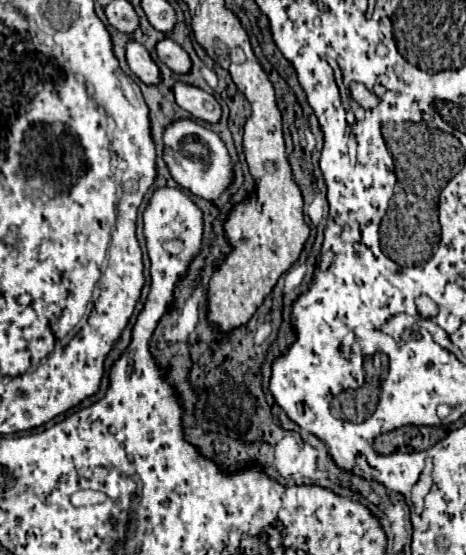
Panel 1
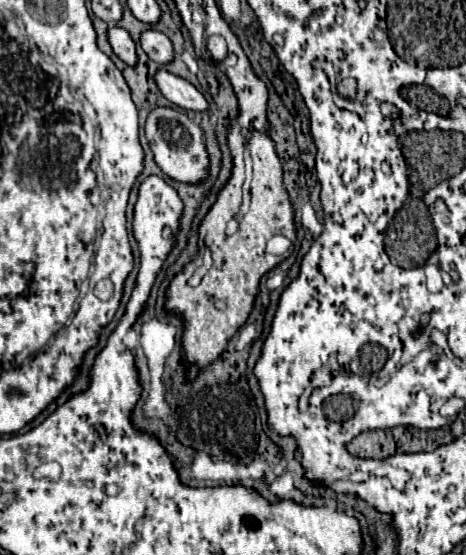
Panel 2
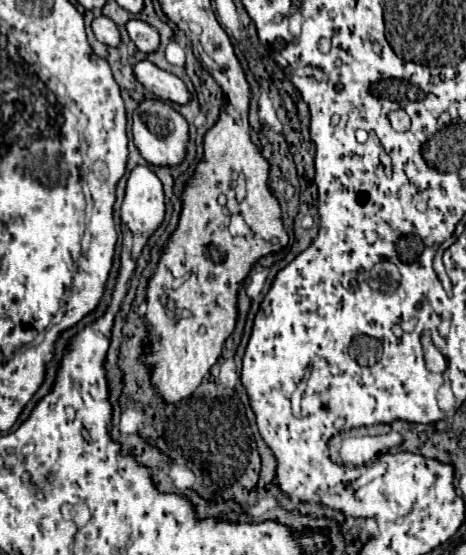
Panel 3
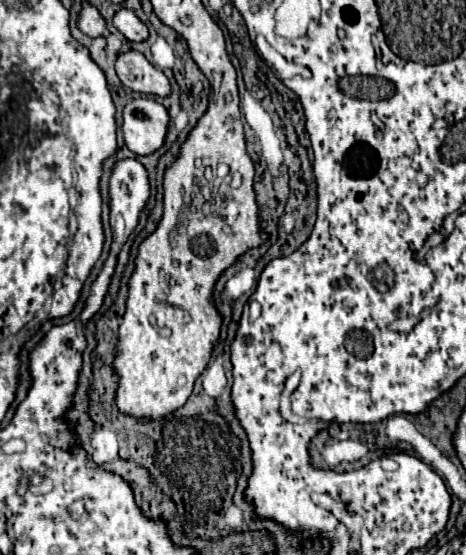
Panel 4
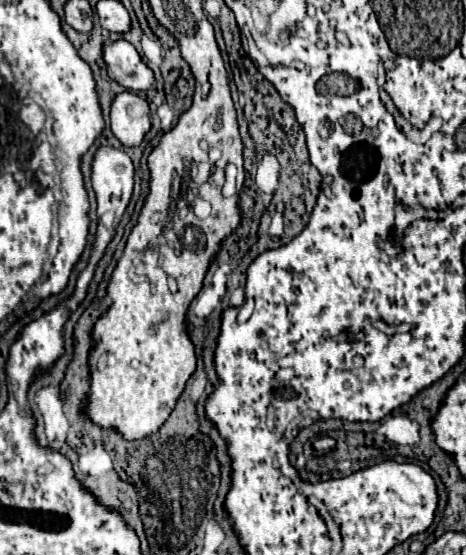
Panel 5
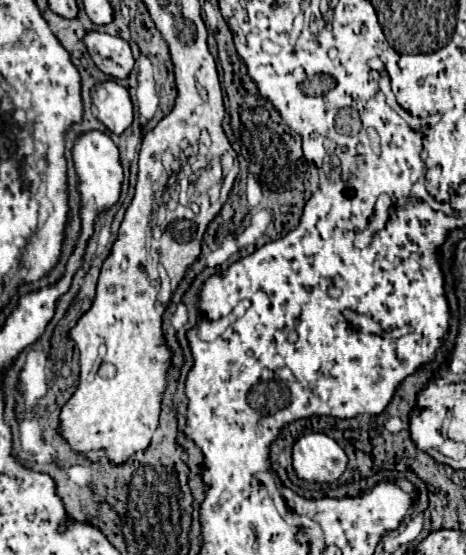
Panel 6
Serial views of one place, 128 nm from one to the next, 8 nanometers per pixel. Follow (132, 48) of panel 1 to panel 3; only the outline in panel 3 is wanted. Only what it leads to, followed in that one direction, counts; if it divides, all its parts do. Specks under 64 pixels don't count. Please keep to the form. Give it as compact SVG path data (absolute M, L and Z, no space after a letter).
M96 16L96 20L92 22L92 30L94 30L96 38L98 38L102 44L108 44L108 46L112 46L112 48L116 48L116 46L122 44L118 26L116 26L110 18L106 18L106 16Z

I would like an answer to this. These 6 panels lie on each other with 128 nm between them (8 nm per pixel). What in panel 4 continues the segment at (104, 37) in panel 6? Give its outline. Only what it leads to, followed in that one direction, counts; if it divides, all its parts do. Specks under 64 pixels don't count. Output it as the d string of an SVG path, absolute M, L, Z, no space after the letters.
M140 52L120 54L116 60L116 72L124 86L154 96L170 96L170 80L162 70L152 66Z

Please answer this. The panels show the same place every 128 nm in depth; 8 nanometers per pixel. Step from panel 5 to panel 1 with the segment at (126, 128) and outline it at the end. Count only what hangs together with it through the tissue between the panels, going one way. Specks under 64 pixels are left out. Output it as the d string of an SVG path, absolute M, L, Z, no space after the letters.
M178 120L176 124L170 124L164 132L164 160L170 168L172 178L192 194L204 198L204 200L218 200L234 182L234 164L232 158L220 140L218 134L214 134L210 128L192 122L192 120Z

